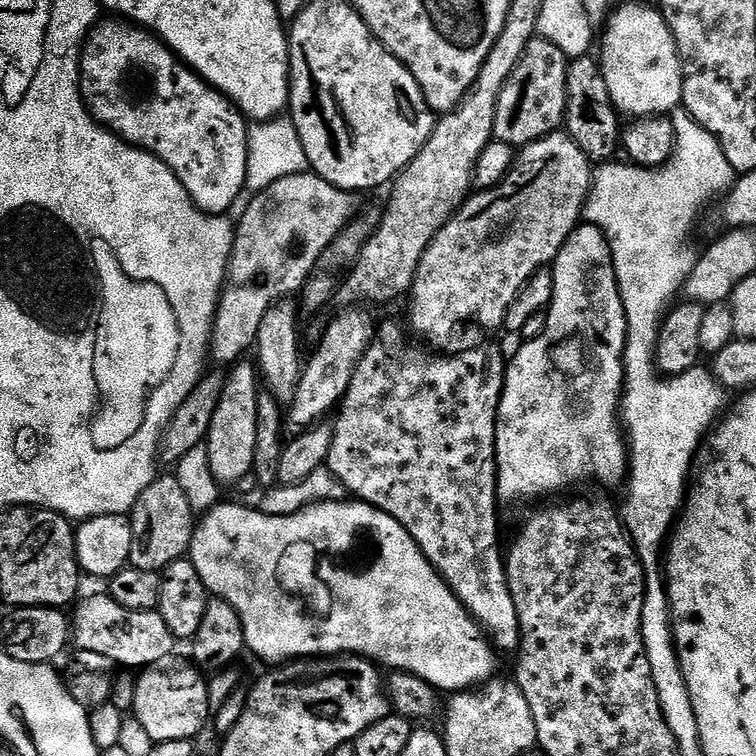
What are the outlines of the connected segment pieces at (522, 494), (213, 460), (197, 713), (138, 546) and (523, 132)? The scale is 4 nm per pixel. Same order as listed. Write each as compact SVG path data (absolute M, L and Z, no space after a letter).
M584 222L577 226L570 234L570 238L562 246L562 250L556 255L554 263L551 265L553 274L553 298L551 304L546 309L548 321L544 324L544 332L537 334L533 340L528 340L516 352L516 357L513 358L512 364L507 365L504 373L504 395L500 398L500 408L496 411L496 490L501 501L504 500L536 500L539 496L548 496L551 492L564 492L567 488L572 488L575 484L584 484L587 480L597 480L600 484L605 484L606 487L612 488L615 484L623 485L626 477L630 472L630 445L626 439L625 429L622 427L621 401L624 394L624 348L627 346L628 323L626 322L626 314L622 306L622 298L618 290L618 282L616 281L616 271L614 270L614 262L612 261L612 251L608 245L606 234L598 226Z
M239 361L231 367L204 444L210 460L210 472L221 488L240 483L255 469L255 450L260 437L258 420L260 376L257 367L246 361Z
M173 654L162 658L162 662L154 662L139 673L136 681L134 718L146 726L146 732L156 744L192 740L210 720L209 681L205 673L191 659L179 660L178 657Z
M175 474L157 475L156 480L142 490L138 502L132 507L130 519L132 541L128 564L131 567L163 573L170 562L185 559L189 555L198 520L182 490L182 482L178 482Z
M532 39L498 98L493 137L513 146L528 146L551 132L561 131L568 112L569 63L569 57L564 56L554 42Z

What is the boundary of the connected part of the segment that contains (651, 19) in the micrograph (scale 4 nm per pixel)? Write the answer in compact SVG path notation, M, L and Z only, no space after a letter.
M623 4L609 15L604 32L602 71L612 103L617 113L637 112L640 118L675 113L684 99L684 71L664 13L653 5Z

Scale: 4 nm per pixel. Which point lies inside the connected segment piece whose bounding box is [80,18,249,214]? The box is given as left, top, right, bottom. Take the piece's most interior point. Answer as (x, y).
(134, 85)

